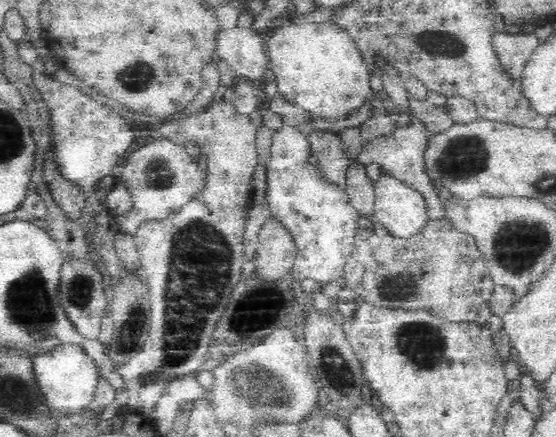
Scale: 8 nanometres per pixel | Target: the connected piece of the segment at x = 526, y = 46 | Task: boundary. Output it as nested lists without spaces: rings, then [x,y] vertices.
[[[494,33],[491,40],[502,66],[514,77],[521,77],[527,62],[539,45],[535,34]]]

